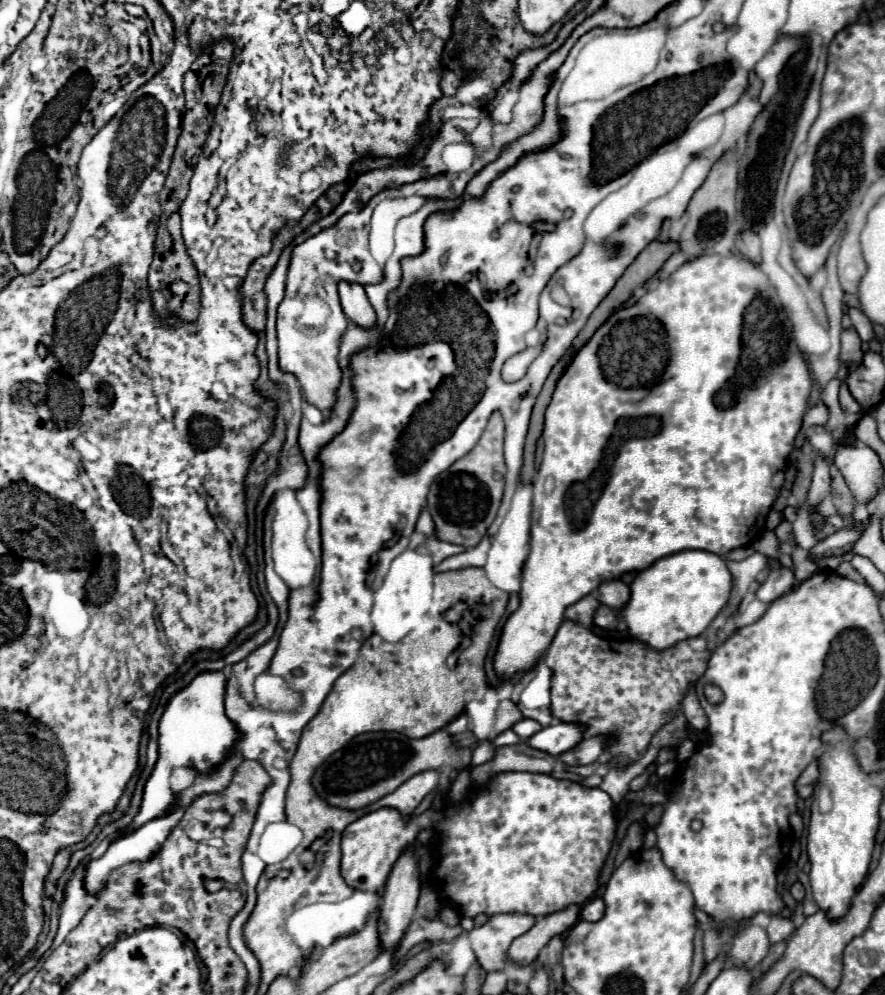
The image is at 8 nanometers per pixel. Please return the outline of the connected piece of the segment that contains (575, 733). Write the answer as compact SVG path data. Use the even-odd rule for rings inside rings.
M558 721L534 733L528 739L528 745L536 751L558 757L560 753L572 749L582 739L582 735L584 735L584 729L580 725L568 725L568 723Z

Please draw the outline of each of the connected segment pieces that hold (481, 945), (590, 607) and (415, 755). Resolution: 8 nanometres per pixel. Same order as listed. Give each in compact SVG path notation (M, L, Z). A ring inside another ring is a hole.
M498 913L498 915L492 915L484 925L474 927L472 931L468 931L472 951L476 953L478 963L482 965L482 969L484 971L502 971L502 963L506 963L508 947L512 945L512 941L516 937L526 933L534 925L534 921L536 921L536 917L524 915L524 913Z
M586 595L580 601L576 601L574 605L570 605L564 615L566 615L566 619L570 619L574 623L590 627L592 625L592 615L594 615L596 607L598 607L598 599L594 595Z
M436 731L422 739L408 739L400 733L362 733L350 743L356 745L346 745L330 755L330 759L324 761L312 777L314 791L328 801L328 805L340 809L364 809L398 789L406 779L420 771L438 769L442 765L466 769L472 757L466 749L454 749L446 731Z

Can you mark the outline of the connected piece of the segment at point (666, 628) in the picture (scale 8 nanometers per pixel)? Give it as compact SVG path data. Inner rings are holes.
M680 551L636 573L628 603L616 613L632 639L656 651L670 649L680 641L702 635L728 603L730 589L732 575L722 557L708 551Z

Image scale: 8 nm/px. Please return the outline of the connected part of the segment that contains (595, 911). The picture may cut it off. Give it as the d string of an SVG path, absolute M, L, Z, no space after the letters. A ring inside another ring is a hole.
M592 897L580 911L580 919L584 921L598 921L604 915L604 901L600 897Z

